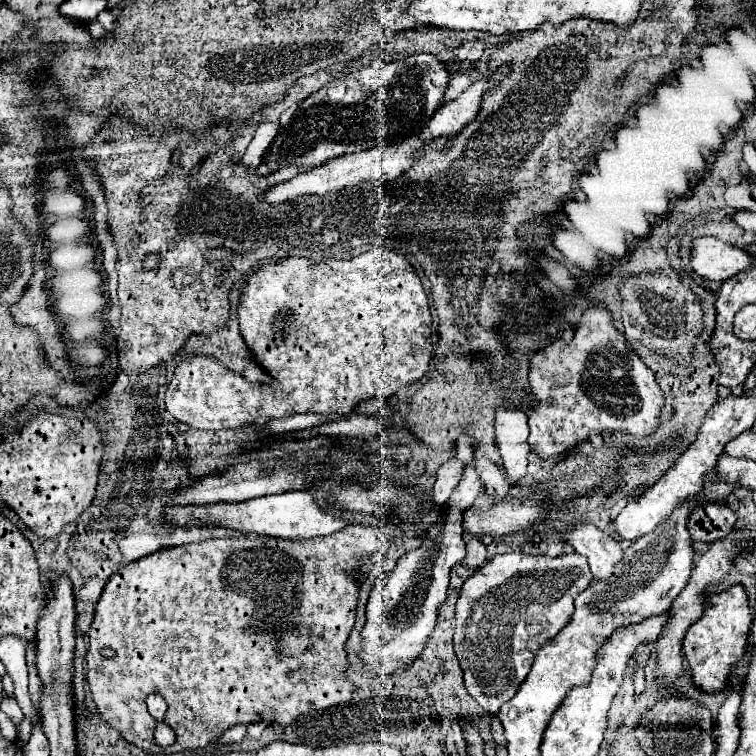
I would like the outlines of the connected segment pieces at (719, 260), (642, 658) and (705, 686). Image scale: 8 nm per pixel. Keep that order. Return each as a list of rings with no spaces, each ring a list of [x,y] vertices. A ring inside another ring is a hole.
[[[699,238],[693,242],[691,270],[709,280],[727,280],[741,270],[749,270],[755,256],[747,250],[721,242],[717,238]]]
[[[639,644],[639,646],[635,648],[635,652],[633,652],[633,660],[635,660],[637,666],[641,666],[641,668],[647,666],[649,656],[651,656],[651,646],[649,646],[649,644]]]
[[[733,586],[727,592],[709,596],[703,616],[691,626],[691,630],[687,630],[683,642],[687,670],[697,690],[715,694],[731,686],[729,674],[745,654],[749,628],[751,628],[751,608],[743,586]]]

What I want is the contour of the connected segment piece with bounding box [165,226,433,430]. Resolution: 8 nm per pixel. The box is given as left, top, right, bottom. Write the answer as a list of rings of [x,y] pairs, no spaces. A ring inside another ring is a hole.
[[[383,226],[383,230],[381,230],[381,232],[375,232],[375,233],[381,233],[381,234],[375,234],[375,240],[373,240],[373,244],[371,244],[371,246],[369,246],[369,248],[367,248],[367,250],[365,250],[365,252],[363,252],[363,254],[359,254],[359,256],[355,256],[355,258],[351,258],[351,260],[327,260],[327,262],[321,262],[321,264],[315,264],[315,262],[311,262],[311,260],[305,260],[305,258],[287,258],[287,260],[279,260],[279,262],[275,262],[275,264],[267,264],[267,266],[263,266],[263,268],[261,268],[261,270],[259,270],[259,272],[255,272],[255,274],[253,274],[253,276],[251,276],[251,278],[249,278],[249,280],[247,280],[247,284],[243,284],[243,288],[241,288],[241,304],[239,304],[239,308],[237,308],[237,314],[239,314],[239,326],[241,326],[241,334],[243,334],[243,338],[245,338],[245,342],[247,342],[247,346],[249,346],[249,348],[251,348],[251,350],[253,350],[253,352],[255,352],[255,356],[257,356],[257,360],[259,360],[259,364],[261,364],[261,366],[263,366],[263,368],[265,368],[265,370],[267,370],[267,374],[269,374],[269,376],[271,376],[271,380],[273,380],[273,386],[259,386],[259,384],[253,384],[253,382],[249,382],[249,380],[245,380],[245,378],[241,378],[241,376],[237,376],[237,374],[233,374],[233,372],[231,372],[231,370],[227,370],[227,368],[225,368],[225,366],[221,366],[221,364],[219,364],[219,362],[217,362],[217,360],[215,360],[215,358],[211,358],[211,356],[205,356],[205,354],[193,354],[193,356],[189,356],[189,358],[185,358],[185,360],[183,360],[183,362],[181,362],[181,364],[179,364],[179,368],[177,368],[177,370],[175,370],[175,374],[173,374],[173,378],[171,378],[171,382],[169,382],[169,388],[167,388],[167,392],[165,392],[165,406],[167,406],[167,410],[169,410],[169,412],[171,412],[171,414],[173,414],[173,416],[175,416],[175,418],[177,418],[177,420],[179,420],[179,422],[183,422],[183,423],[185,423],[185,424],[187,424],[187,425],[189,425],[189,426],[192,426],[192,427],[194,427],[194,428],[197,428],[197,429],[201,429],[201,430],[221,430],[221,428],[237,428],[237,426],[241,426],[241,424],[243,424],[243,422],[245,422],[245,414],[253,414],[253,416],[269,416],[269,418],[281,418],[281,416],[283,416],[283,414],[287,414],[287,412],[309,412],[309,410],[311,410],[311,412],[317,412],[317,414],[323,414],[323,416],[327,416],[327,418],[331,418],[331,416],[337,416],[337,414],[345,414],[345,412],[349,412],[349,410],[353,410],[353,408],[355,408],[355,406],[357,406],[357,404],[359,404],[359,402],[361,402],[361,400],[369,400],[369,398],[389,398],[389,396],[393,396],[393,394],[395,394],[395,392],[397,392],[397,390],[399,390],[399,388],[403,388],[403,386],[409,386],[409,384],[415,384],[415,382],[417,382],[417,380],[419,380],[419,378],[421,378],[421,376],[425,376],[425,374],[427,374],[427,370],[429,370],[429,360],[431,360],[431,350],[433,350],[433,346],[431,346],[431,314],[429,314],[429,298],[427,298],[427,294],[425,294],[425,290],[423,290],[423,286],[421,286],[421,282],[419,282],[419,278],[417,278],[417,274],[415,274],[415,270],[413,270],[413,268],[411,268],[411,264],[409,264],[409,262],[407,262],[407,260],[405,260],[405,258],[403,258],[403,256],[401,256],[401,254],[397,254],[397,252],[395,252],[395,250],[393,250],[393,248],[387,248],[387,236],[385,236],[385,232],[387,232],[387,228],[385,228],[385,226]]]

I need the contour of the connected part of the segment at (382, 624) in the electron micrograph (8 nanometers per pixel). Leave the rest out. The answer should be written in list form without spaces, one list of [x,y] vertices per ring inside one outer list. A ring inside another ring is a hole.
[[[469,462],[463,470],[461,482],[447,500],[447,506],[451,510],[447,510],[443,514],[443,520],[425,534],[423,544],[417,550],[405,554],[397,562],[395,570],[387,576],[387,580],[373,588],[367,602],[367,622],[361,632],[363,652],[359,652],[359,658],[367,664],[371,674],[387,676],[391,672],[401,672],[409,668],[413,658],[421,654],[425,642],[435,628],[437,608],[445,600],[449,570],[465,558],[465,542],[461,538],[463,510],[475,502],[481,490],[483,482],[475,474],[473,462]]]

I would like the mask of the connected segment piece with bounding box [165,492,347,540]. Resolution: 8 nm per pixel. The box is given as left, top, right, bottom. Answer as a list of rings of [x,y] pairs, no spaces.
[[[291,492],[291,494],[269,494],[269,496],[261,496],[261,498],[253,498],[247,502],[239,502],[239,504],[207,504],[207,506],[187,506],[187,508],[169,508],[165,510],[167,520],[175,522],[179,526],[191,528],[191,526],[219,526],[219,528],[233,528],[239,532],[259,532],[259,534],[269,534],[269,536],[277,536],[277,538],[287,538],[287,540],[311,540],[317,536],[325,536],[325,534],[333,534],[341,528],[347,526],[347,522],[333,518],[331,514],[327,514],[325,510],[321,510],[315,502],[313,496],[303,494],[303,492]]]

